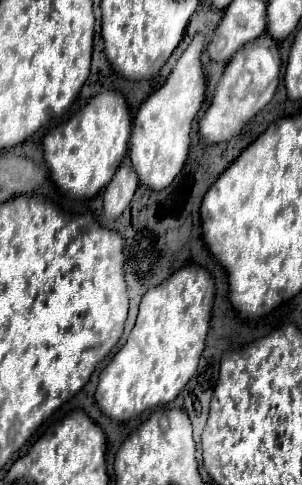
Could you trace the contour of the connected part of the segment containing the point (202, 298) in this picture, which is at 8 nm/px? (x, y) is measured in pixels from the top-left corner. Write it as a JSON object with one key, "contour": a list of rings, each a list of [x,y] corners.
{"contour":[[[200,266],[180,268],[160,286],[144,294],[134,330],[130,332],[126,344],[114,354],[110,364],[100,372],[94,400],[104,416],[108,416],[112,422],[128,422],[140,416],[148,408],[172,402],[180,394],[180,390],[196,372],[200,354],[204,350],[204,338],[208,334],[212,300],[214,300],[214,278]]]}

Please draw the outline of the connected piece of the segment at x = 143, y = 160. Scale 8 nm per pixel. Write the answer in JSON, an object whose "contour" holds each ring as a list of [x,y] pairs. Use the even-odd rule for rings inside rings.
{"contour":[[[194,36],[164,86],[146,98],[134,118],[130,136],[130,162],[140,176],[140,184],[148,186],[150,190],[164,190],[170,186],[186,162],[192,120],[196,118],[206,92],[206,76],[200,64],[200,52],[204,46],[206,40],[202,36]]]}

